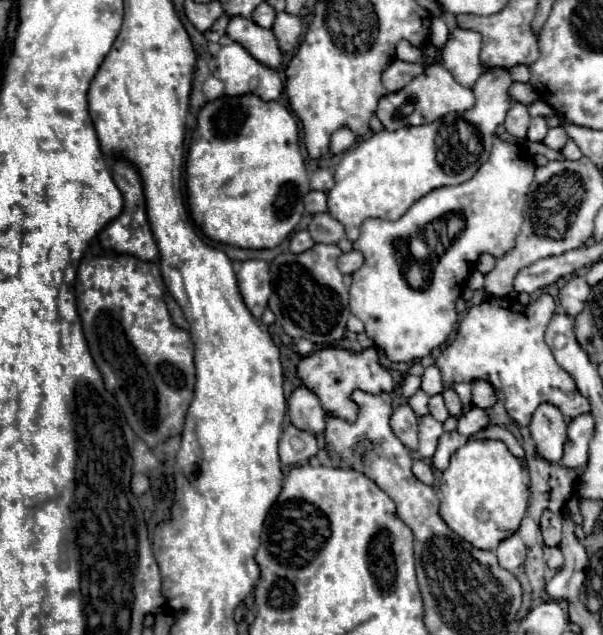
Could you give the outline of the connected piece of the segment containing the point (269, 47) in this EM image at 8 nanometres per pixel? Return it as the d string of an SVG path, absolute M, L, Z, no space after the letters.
M234 16L230 18L230 24L228 24L228 36L240 46L244 46L246 52L250 52L260 64L274 70L280 68L284 56L280 52L278 40L272 34L272 30L260 28L250 18Z

